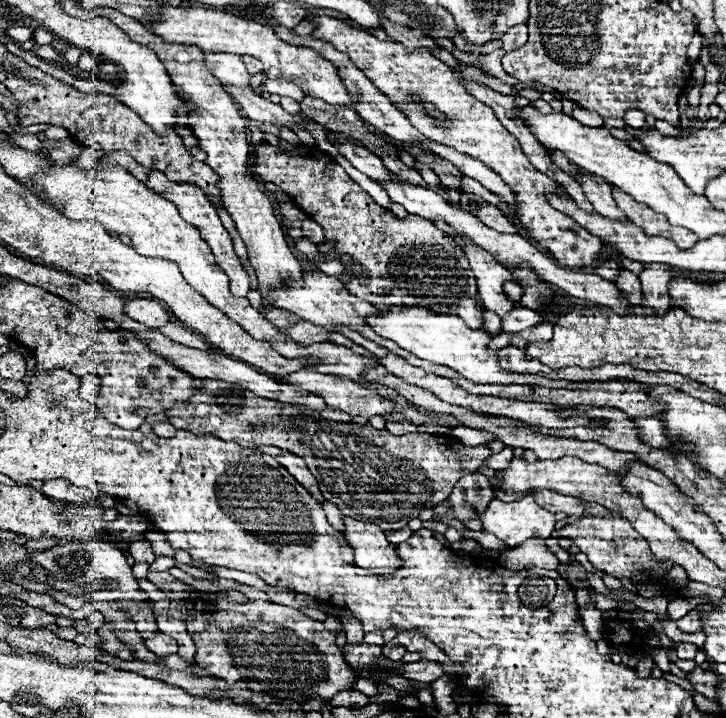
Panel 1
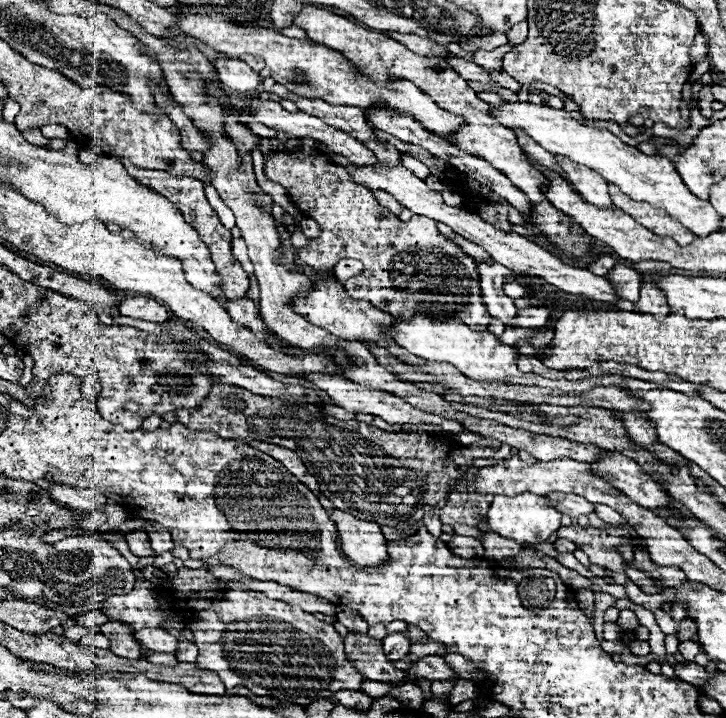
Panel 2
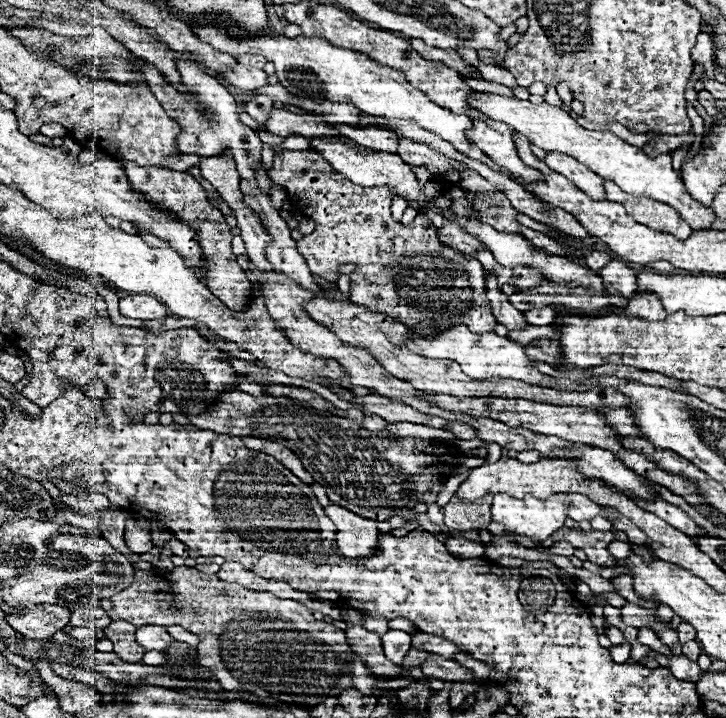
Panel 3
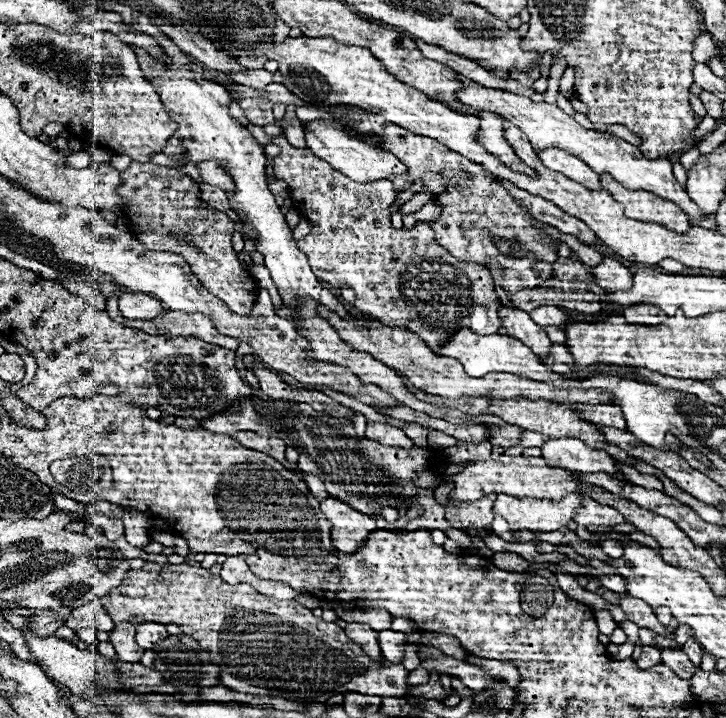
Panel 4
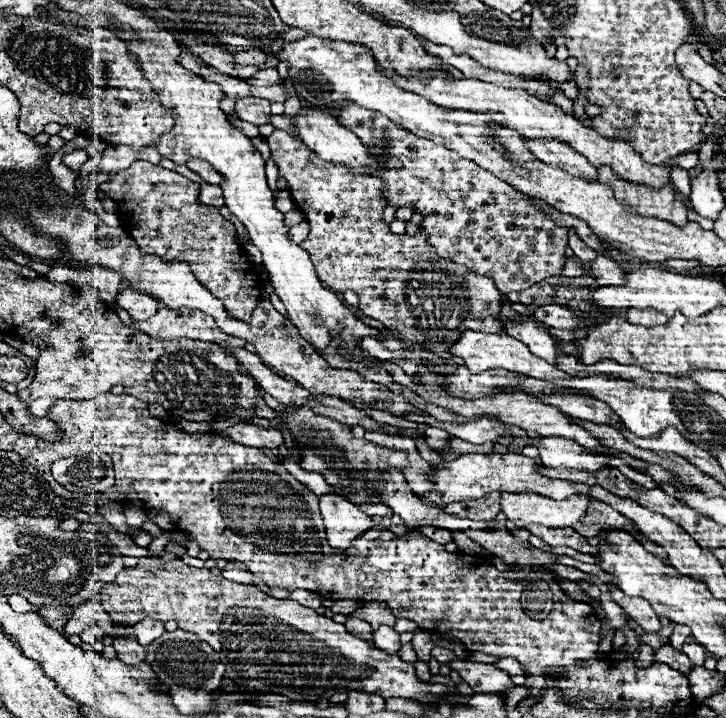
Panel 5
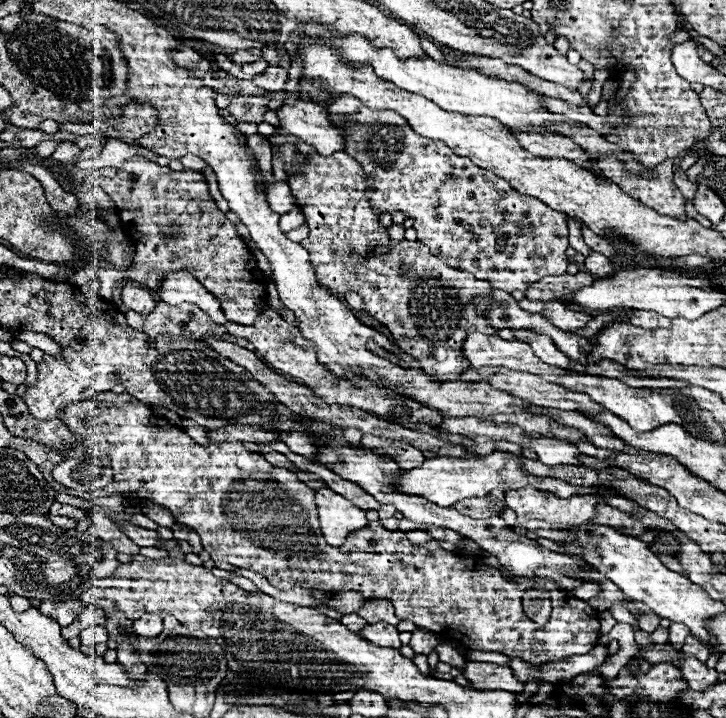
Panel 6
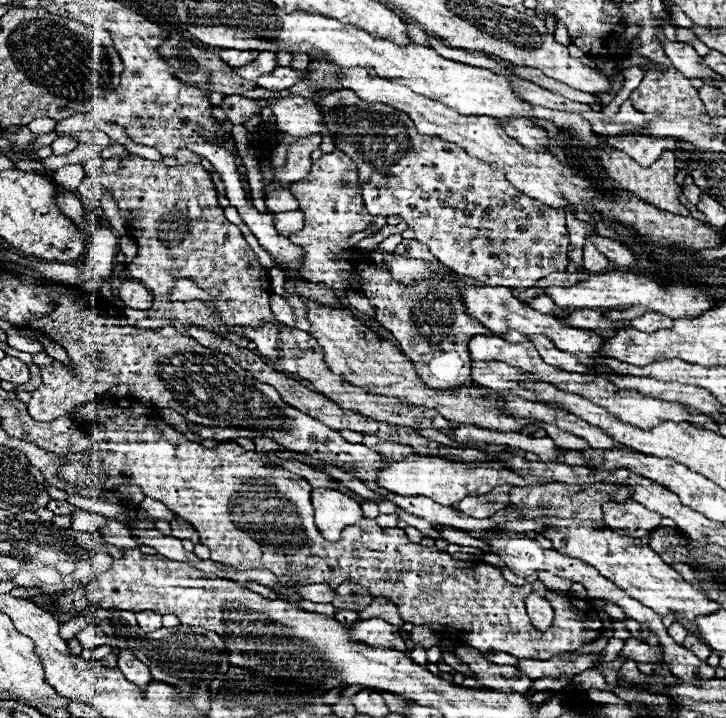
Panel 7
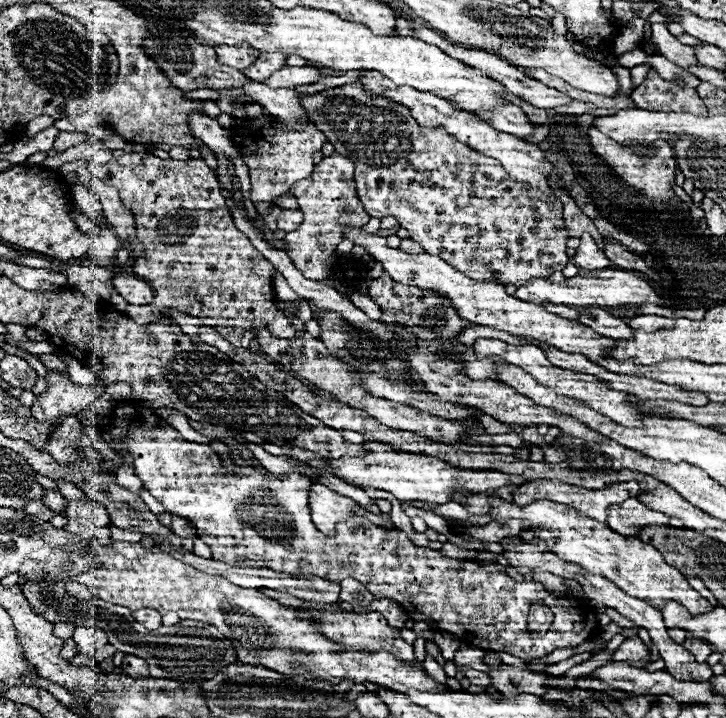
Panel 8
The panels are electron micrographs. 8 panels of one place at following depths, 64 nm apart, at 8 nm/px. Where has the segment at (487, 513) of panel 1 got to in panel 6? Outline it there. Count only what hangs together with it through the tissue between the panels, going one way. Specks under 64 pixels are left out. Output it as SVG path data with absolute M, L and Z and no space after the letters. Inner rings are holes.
M522 488L506 492L506 508L514 510L520 522L524 520L546 520L550 524L586 524L596 514L596 504L600 496L584 494L570 498L556 498L550 492L540 492L534 488Z

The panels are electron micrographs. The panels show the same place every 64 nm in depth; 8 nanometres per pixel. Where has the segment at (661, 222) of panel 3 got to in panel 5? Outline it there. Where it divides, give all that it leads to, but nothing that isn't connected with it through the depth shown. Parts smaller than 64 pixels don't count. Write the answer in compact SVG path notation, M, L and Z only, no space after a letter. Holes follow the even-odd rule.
M608 166L598 168L598 180L602 184L612 186L612 190L616 192L616 198L624 206L628 206L632 214L656 216L658 220L668 220L670 224L676 224L680 228L688 222L688 210L684 208L682 202L674 198L674 192L670 186L656 190L650 186L630 184L620 180Z

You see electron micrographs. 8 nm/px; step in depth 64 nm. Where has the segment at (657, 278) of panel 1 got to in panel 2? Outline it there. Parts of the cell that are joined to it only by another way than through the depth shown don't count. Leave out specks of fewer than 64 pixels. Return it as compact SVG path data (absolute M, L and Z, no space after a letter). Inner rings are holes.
M650 270L642 276L642 290L640 290L640 300L634 302L636 310L642 312L642 314L652 314L654 318L664 318L670 314L670 308L668 308L668 302L666 302L666 296L664 292L660 292L660 288L656 284L652 284L654 276L658 272L656 270Z

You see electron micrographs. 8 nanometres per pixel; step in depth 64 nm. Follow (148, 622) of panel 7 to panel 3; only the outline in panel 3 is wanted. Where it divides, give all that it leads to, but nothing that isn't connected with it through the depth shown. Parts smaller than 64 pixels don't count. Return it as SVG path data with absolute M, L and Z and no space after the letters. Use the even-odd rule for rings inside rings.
M142 626L136 630L136 642L146 650L166 650L174 638L166 632L164 626Z

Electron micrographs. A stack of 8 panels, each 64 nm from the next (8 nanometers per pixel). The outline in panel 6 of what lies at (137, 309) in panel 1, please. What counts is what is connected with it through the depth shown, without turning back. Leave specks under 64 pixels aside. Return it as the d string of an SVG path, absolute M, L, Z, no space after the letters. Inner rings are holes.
M124 286L120 292L120 300L128 310L138 312L138 314L148 314L156 308L154 294L146 288L138 288L138 286Z

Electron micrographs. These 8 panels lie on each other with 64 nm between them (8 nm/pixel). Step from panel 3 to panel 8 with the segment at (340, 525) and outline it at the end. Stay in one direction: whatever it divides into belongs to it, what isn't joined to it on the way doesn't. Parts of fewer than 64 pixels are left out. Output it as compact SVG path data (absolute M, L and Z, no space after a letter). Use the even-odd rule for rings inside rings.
M312 484L310 490L310 510L312 510L312 520L320 532L326 536L336 534L336 524L346 522L348 518L354 516L354 500L340 496L338 492L322 486L322 484Z

